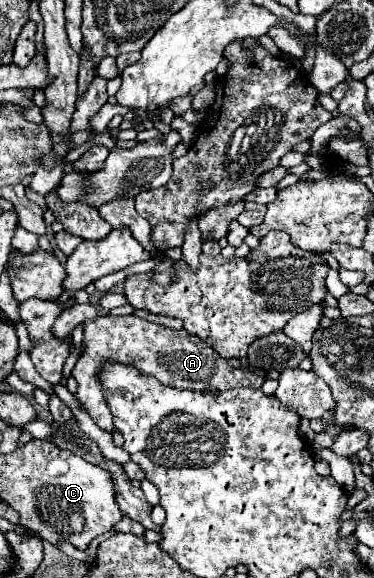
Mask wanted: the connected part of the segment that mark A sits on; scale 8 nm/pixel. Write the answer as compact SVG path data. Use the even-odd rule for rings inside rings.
M103 315L93 321L83 321L83 353L75 363L75 369L71 375L79 383L79 401L85 407L85 411L91 415L91 419L101 427L103 431L113 433L113 413L109 411L109 405L105 403L103 387L101 387L101 367L105 363L125 363L131 367L137 367L143 375L155 377L161 383L177 389L193 389L193 391L229 391L235 387L253 387L259 389L263 385L263 375L255 371L245 369L233 369L227 359L217 355L213 347L209 347L205 341L197 339L195 335L189 335L187 331L175 331L157 323L151 323L147 319L141 319L137 315Z

